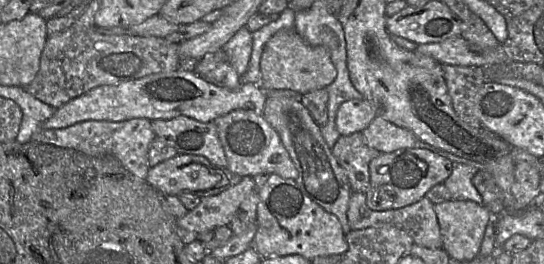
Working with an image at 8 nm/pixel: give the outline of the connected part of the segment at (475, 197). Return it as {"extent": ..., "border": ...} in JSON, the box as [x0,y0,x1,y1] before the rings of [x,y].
{"extent":[443,162,483,204],"border":[[[453,162],[451,175],[443,182],[454,200],[471,200],[483,204],[483,199],[472,182],[473,176],[479,171],[474,166]]]}

